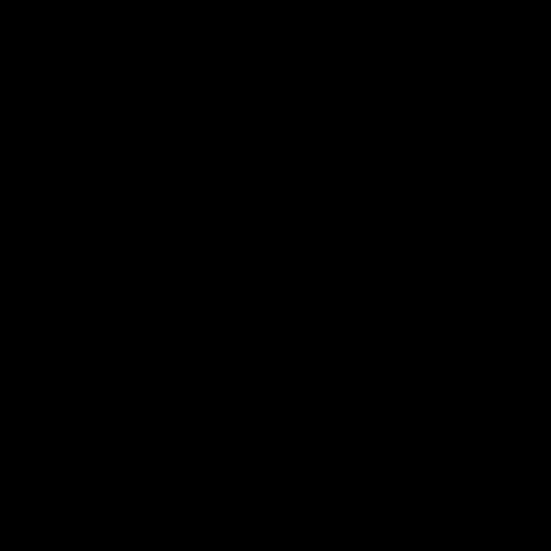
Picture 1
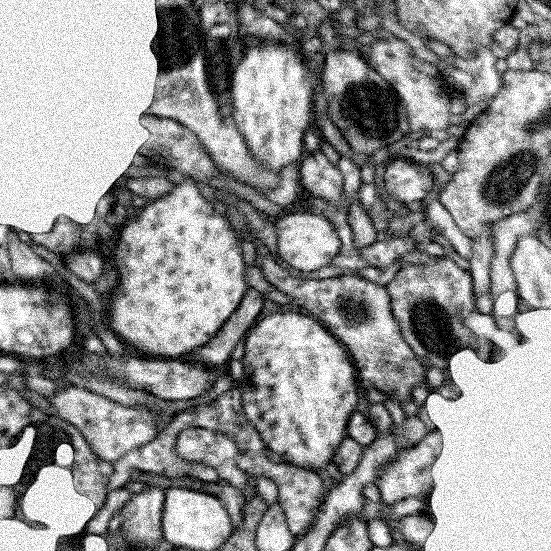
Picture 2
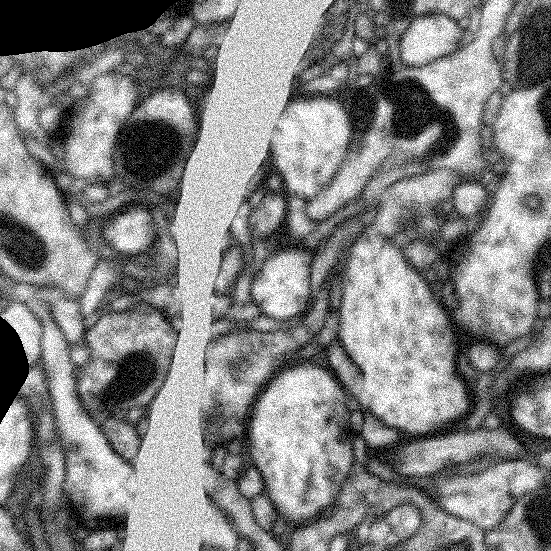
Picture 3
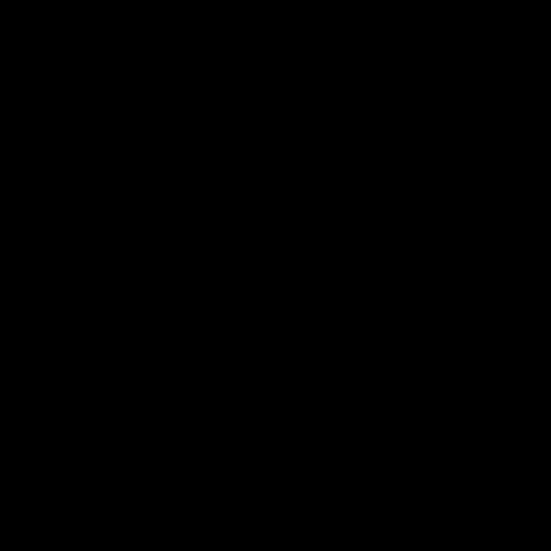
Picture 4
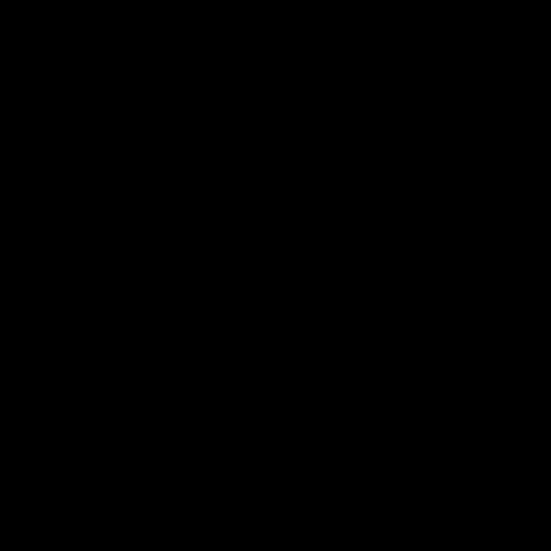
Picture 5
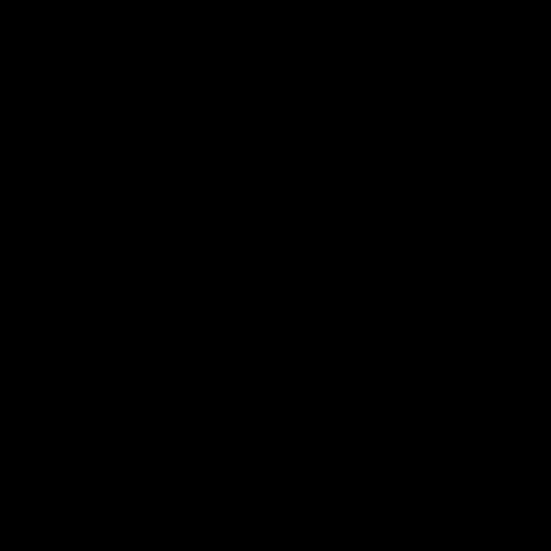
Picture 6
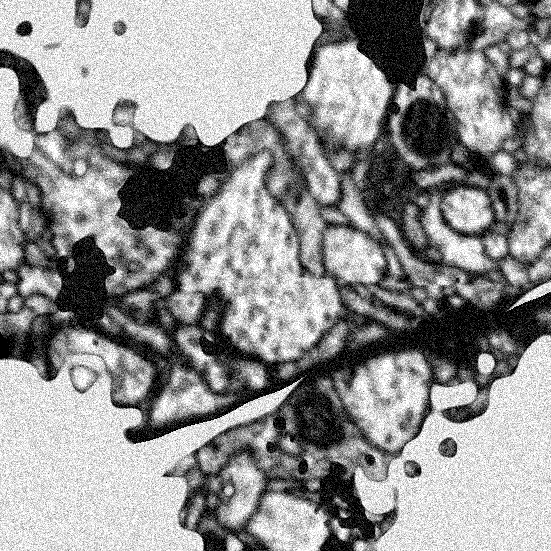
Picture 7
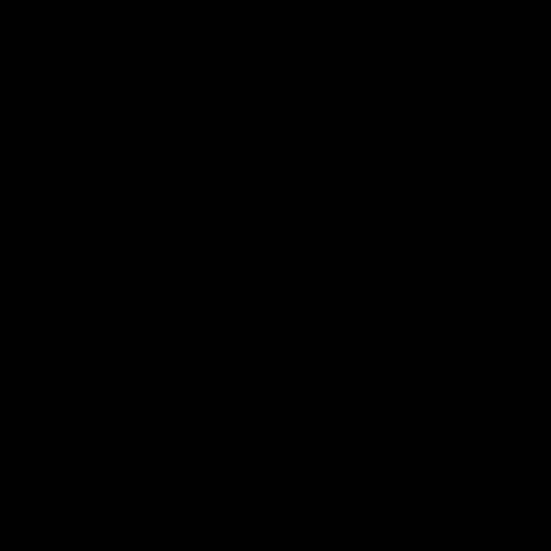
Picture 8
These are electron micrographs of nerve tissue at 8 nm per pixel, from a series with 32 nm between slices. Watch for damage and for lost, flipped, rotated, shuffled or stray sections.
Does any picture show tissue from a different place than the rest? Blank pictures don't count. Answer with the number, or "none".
none

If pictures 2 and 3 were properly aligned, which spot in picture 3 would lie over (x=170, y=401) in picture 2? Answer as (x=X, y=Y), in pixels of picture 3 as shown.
(x=425, y=476)

